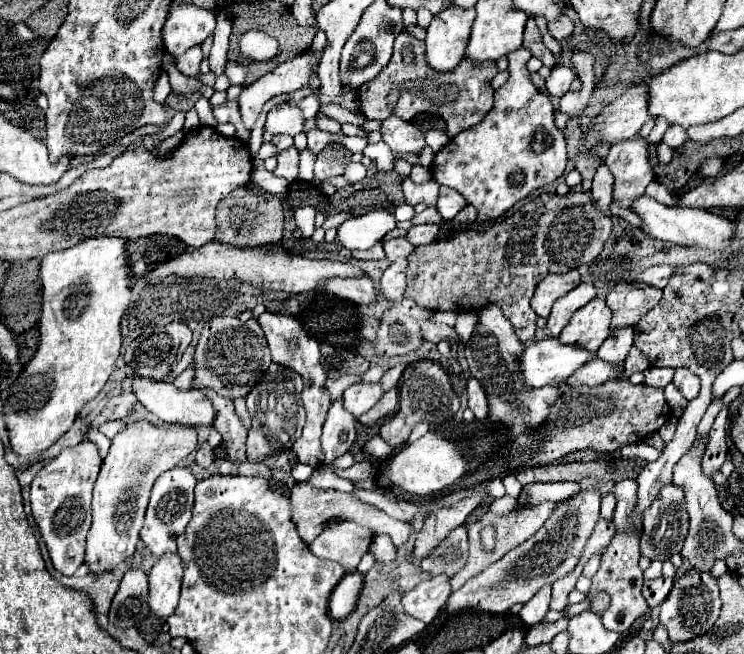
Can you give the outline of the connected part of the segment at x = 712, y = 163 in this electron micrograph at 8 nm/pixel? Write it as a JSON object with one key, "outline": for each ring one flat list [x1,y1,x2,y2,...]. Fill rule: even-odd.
{"outline":[[710,158,710,160,706,160,706,164,702,164,702,170,698,170,698,174,702,174,702,176,708,176,708,178,712,178,712,176,718,176,718,172,720,172,720,168,722,168,722,162,724,162,724,160]]}

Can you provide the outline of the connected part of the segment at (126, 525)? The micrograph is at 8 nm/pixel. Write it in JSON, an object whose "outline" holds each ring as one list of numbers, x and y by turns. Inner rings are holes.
{"outline":[[130,420,124,430,112,438,108,456,102,462,94,486,92,528,86,544,86,564,90,572,102,574,114,570,136,550,138,532,144,524,144,510,156,478,188,458,198,444,198,430,188,424,154,424,152,420]]}

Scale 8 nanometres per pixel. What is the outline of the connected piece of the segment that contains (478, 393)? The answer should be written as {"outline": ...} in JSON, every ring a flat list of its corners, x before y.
{"outline":[[476,378,468,380,468,408,474,412,476,420,484,420,488,416,488,396,482,384]]}

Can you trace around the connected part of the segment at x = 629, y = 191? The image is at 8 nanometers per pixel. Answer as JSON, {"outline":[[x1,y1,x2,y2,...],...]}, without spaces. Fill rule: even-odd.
{"outline":[[636,134,630,140,614,142,604,160,614,174,614,200,628,208,632,200,644,194,646,186,654,180,654,170,648,158,648,142]]}

